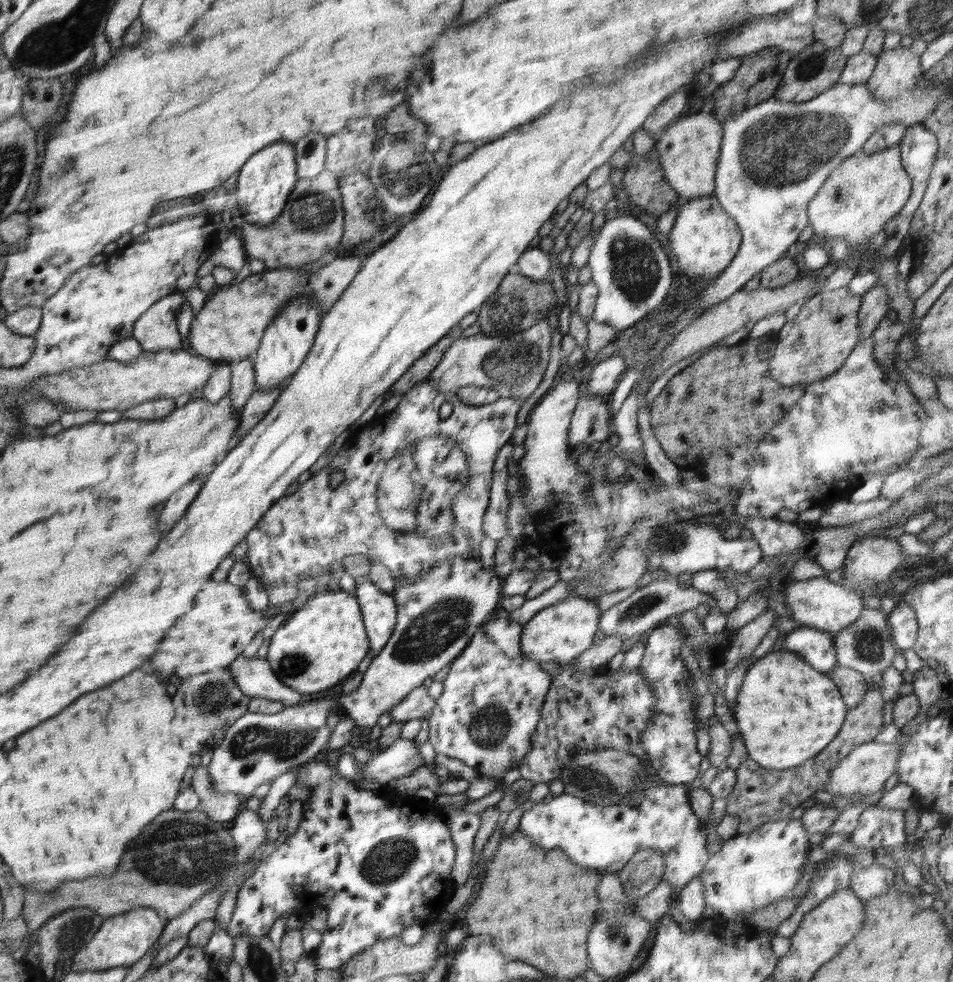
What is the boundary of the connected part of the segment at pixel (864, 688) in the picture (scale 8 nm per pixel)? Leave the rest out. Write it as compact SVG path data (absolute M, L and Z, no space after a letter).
M837 665L826 673L836 683L843 701L849 708L858 706L864 695L870 690L872 684L862 672L852 668Z

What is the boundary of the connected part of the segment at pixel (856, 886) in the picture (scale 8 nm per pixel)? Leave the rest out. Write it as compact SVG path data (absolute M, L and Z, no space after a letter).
M879 862L869 867L857 869L850 880L850 890L863 901L880 896L892 882L892 872L888 874Z

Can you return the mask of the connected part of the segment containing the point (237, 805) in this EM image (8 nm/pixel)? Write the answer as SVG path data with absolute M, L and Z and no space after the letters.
M198 766L188 784L199 796L198 809L206 812L210 819L217 823L231 822L244 810L244 802L247 798L232 791L228 793L218 793L214 791L214 785L210 781L207 766Z

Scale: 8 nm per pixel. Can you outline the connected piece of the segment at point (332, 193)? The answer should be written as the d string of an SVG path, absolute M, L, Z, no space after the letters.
M326 169L322 170L310 182L306 196L298 200L289 198L282 208L282 214L272 224L258 226L242 220L235 231L243 237L248 257L261 260L266 269L297 269L338 254L344 234L344 209L337 176Z

